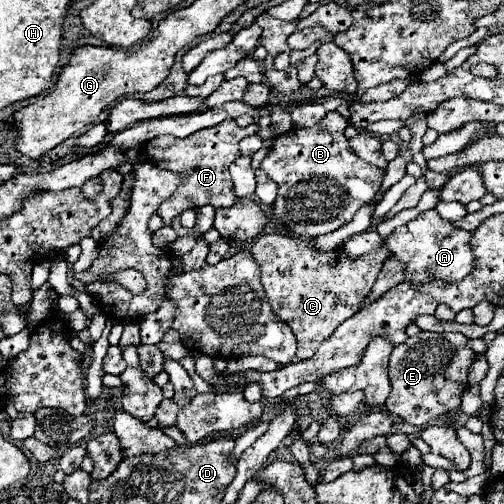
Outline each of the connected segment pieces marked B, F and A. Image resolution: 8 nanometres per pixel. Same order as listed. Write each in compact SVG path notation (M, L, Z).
M330 111L318 125L310 129L292 129L288 133L282 133L274 139L272 151L262 161L262 169L268 173L270 179L278 183L278 197L274 201L274 217L280 219L296 237L318 237L330 231L336 231L344 223L348 223L354 213L374 203L376 193L380 191L380 183L384 179L384 171L372 167L364 159L360 159L356 153L352 153L348 139L344 137L344 129L348 127L348 121L336 113Z
M226 119L216 127L200 129L184 139L172 135L160 135L148 141L148 149L144 149L144 161L150 161L160 169L170 169L186 175L186 181L176 189L176 193L168 199L168 203L162 203L158 207L158 215L162 217L164 225L172 225L172 219L186 209L198 209L202 205L230 207L236 201L228 167L230 163L234 163L234 159L240 157L238 143L256 131L258 131L256 123L248 127L238 127L234 119Z
M436 209L420 213L416 219L398 227L392 237L388 237L386 245L390 249L390 257L396 261L404 261L406 265L406 281L414 285L424 283L426 277L442 279L442 281L460 281L472 269L472 253L470 253L470 231L456 229L450 221L444 221Z

